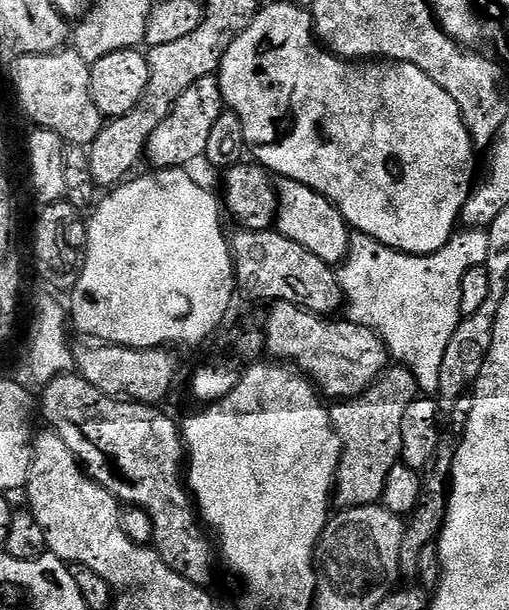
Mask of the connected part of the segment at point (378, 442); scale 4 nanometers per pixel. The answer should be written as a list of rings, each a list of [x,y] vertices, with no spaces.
[[[391,365],[363,394],[336,402],[330,408],[331,422],[343,440],[333,492],[334,502],[340,508],[369,507],[382,500],[389,469],[401,461],[401,421],[405,409],[419,394],[419,385],[410,369]]]

